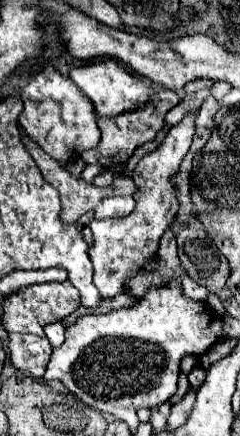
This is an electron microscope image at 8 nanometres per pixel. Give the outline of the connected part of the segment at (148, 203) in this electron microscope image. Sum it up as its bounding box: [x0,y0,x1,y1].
[89,113,195,299]

